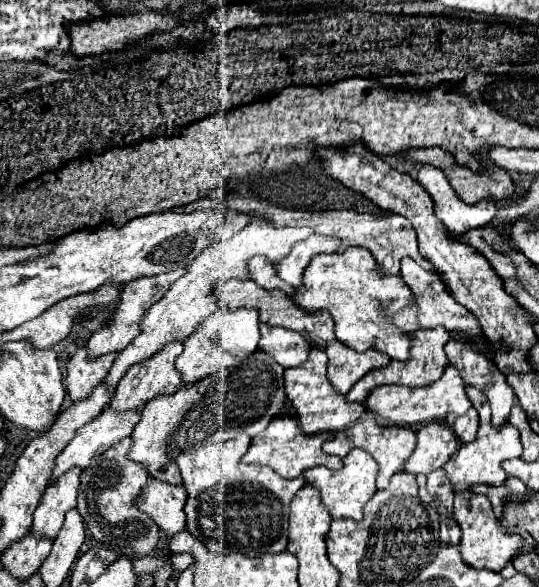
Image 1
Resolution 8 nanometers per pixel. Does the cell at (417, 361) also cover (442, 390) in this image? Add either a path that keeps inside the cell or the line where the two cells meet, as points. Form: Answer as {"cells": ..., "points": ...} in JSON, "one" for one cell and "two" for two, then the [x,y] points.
{"cells":"two","points":[[363,403],[366,396],[368,396],[368,392],[378,386],[397,384],[417,388],[432,385],[444,375],[449,365]]}

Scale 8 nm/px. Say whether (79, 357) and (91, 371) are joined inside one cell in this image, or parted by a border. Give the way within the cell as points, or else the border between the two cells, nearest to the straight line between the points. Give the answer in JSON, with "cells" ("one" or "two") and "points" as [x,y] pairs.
{"cells":"one","points":[[81,365]]}

